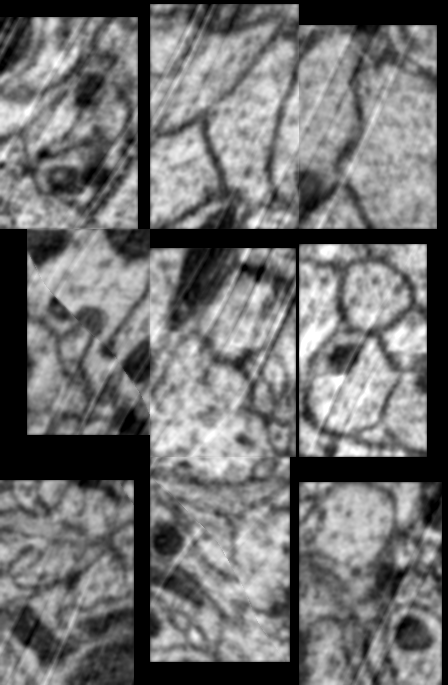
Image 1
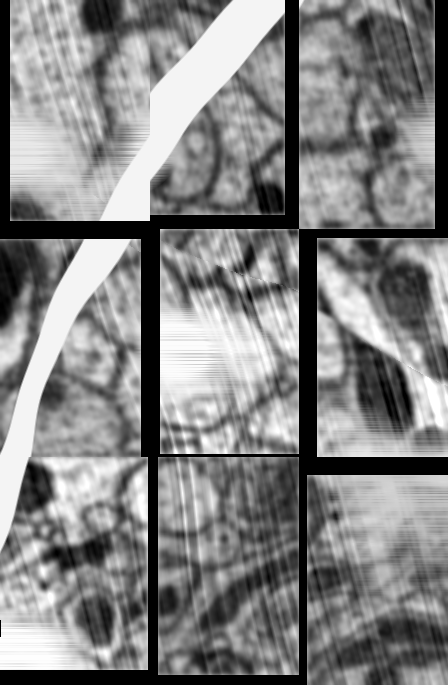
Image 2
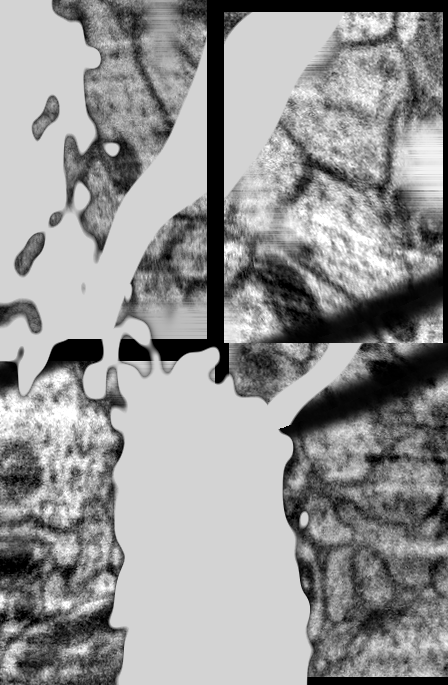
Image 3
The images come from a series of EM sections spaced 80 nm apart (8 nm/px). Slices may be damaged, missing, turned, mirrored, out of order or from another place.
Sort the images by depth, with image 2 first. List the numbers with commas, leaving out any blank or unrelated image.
2, 3, 1

